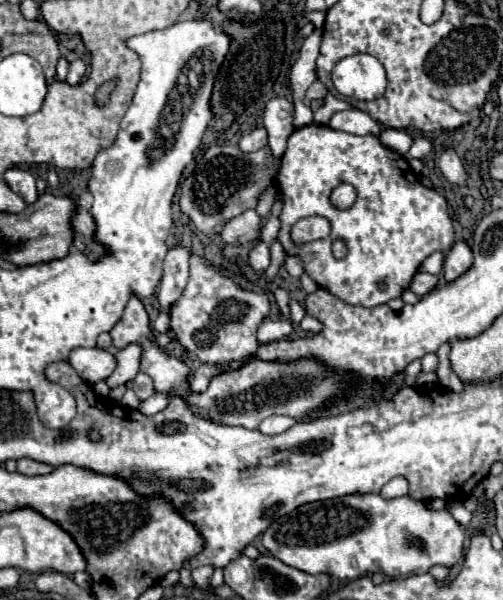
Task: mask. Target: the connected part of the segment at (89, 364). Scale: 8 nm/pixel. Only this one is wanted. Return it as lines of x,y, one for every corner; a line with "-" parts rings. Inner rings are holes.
76,348
72,350
68,362
78,372
78,376
90,384
106,380
116,368
114,354
102,348

